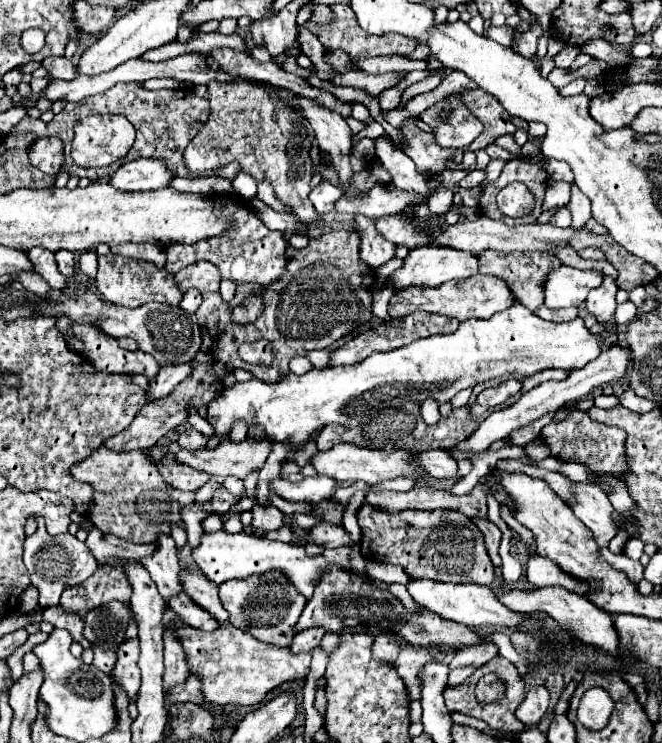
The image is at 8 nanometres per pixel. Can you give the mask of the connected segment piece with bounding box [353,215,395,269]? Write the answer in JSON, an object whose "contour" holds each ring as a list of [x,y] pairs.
{"contour":[[[353,215],[355,223],[359,223],[359,239],[361,239],[361,251],[359,257],[369,265],[369,267],[379,267],[393,259],[395,245],[387,243],[379,231],[375,231],[375,219],[367,219],[365,215]]]}

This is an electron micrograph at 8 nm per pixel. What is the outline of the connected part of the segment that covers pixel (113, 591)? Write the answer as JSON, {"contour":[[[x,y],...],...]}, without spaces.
{"contour":[[[101,565],[99,571],[91,575],[91,579],[63,591],[59,605],[63,607],[63,611],[75,613],[83,619],[89,611],[113,599],[129,603],[129,597],[131,597],[131,583],[127,583],[127,575],[123,575],[123,571],[119,569],[109,569],[107,565]]]}

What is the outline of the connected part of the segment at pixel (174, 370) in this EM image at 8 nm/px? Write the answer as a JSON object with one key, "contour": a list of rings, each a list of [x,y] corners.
{"contour":[[[179,363],[175,367],[163,367],[159,375],[151,381],[151,389],[147,391],[149,399],[161,399],[167,397],[181,381],[185,381],[191,375],[193,365],[191,363]]]}

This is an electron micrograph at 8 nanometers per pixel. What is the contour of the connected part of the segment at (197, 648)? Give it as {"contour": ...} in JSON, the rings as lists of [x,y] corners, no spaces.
{"contour":[[[171,607],[165,609],[163,613],[163,625],[167,629],[167,625],[171,623],[179,643],[183,645],[185,649],[185,655],[187,655],[187,665],[189,665],[189,671],[193,675],[197,675],[197,679],[201,681],[201,687],[203,687],[203,699],[205,703],[217,703],[217,705],[227,705],[227,703],[235,703],[235,705],[257,705],[263,701],[265,693],[269,693],[271,689],[279,687],[281,683],[285,681],[293,681],[293,679],[303,679],[307,673],[309,673],[309,663],[311,663],[311,653],[299,653],[295,655],[291,649],[283,649],[283,647],[275,647],[275,645],[267,645],[267,643],[261,643],[257,641],[255,637],[247,635],[245,631],[239,631],[237,627],[233,627],[229,621],[227,623],[221,623],[215,631],[211,633],[205,633],[205,631],[199,631],[197,627],[187,627],[177,615],[175,611],[171,611]]]}

